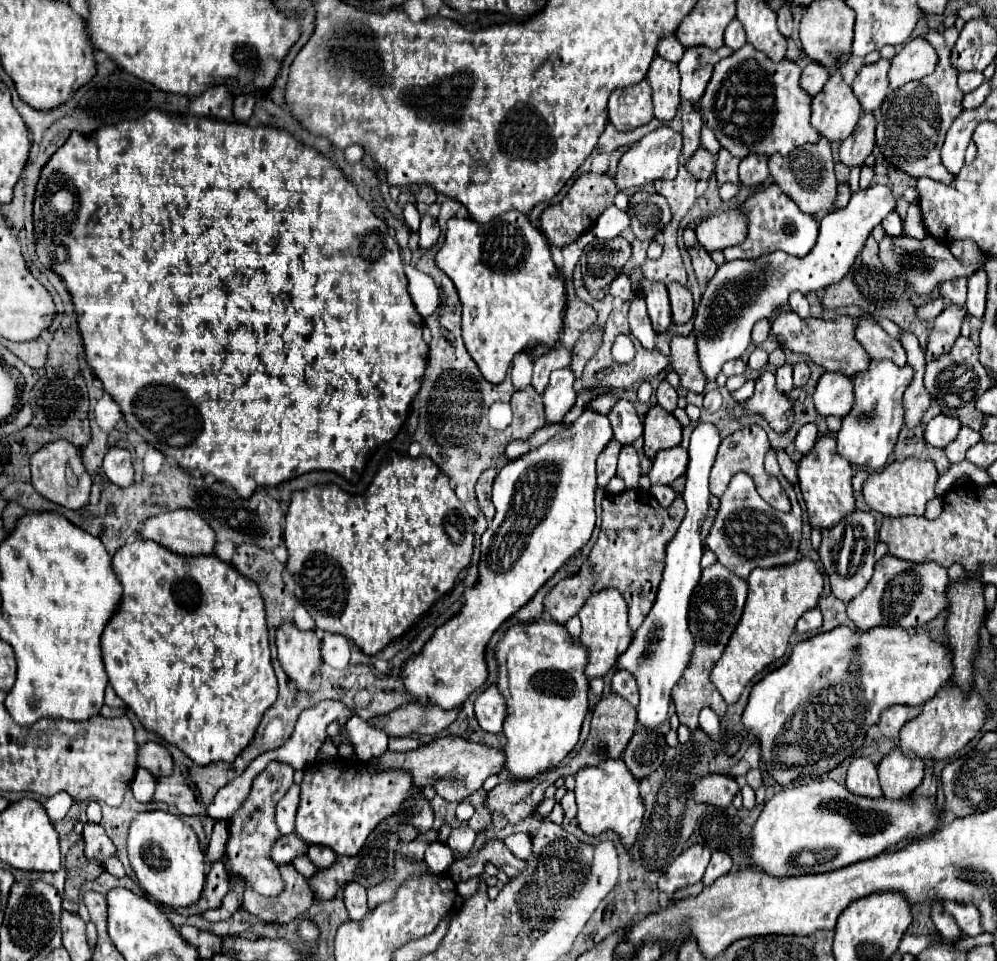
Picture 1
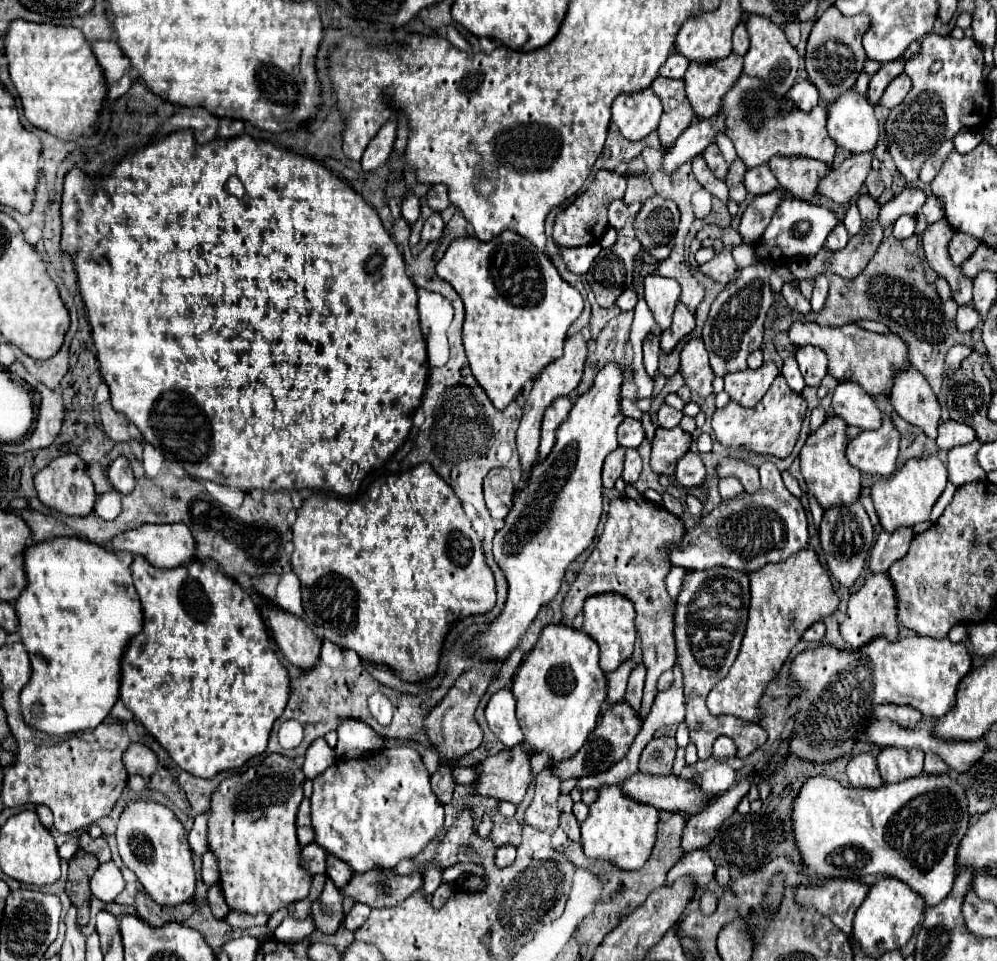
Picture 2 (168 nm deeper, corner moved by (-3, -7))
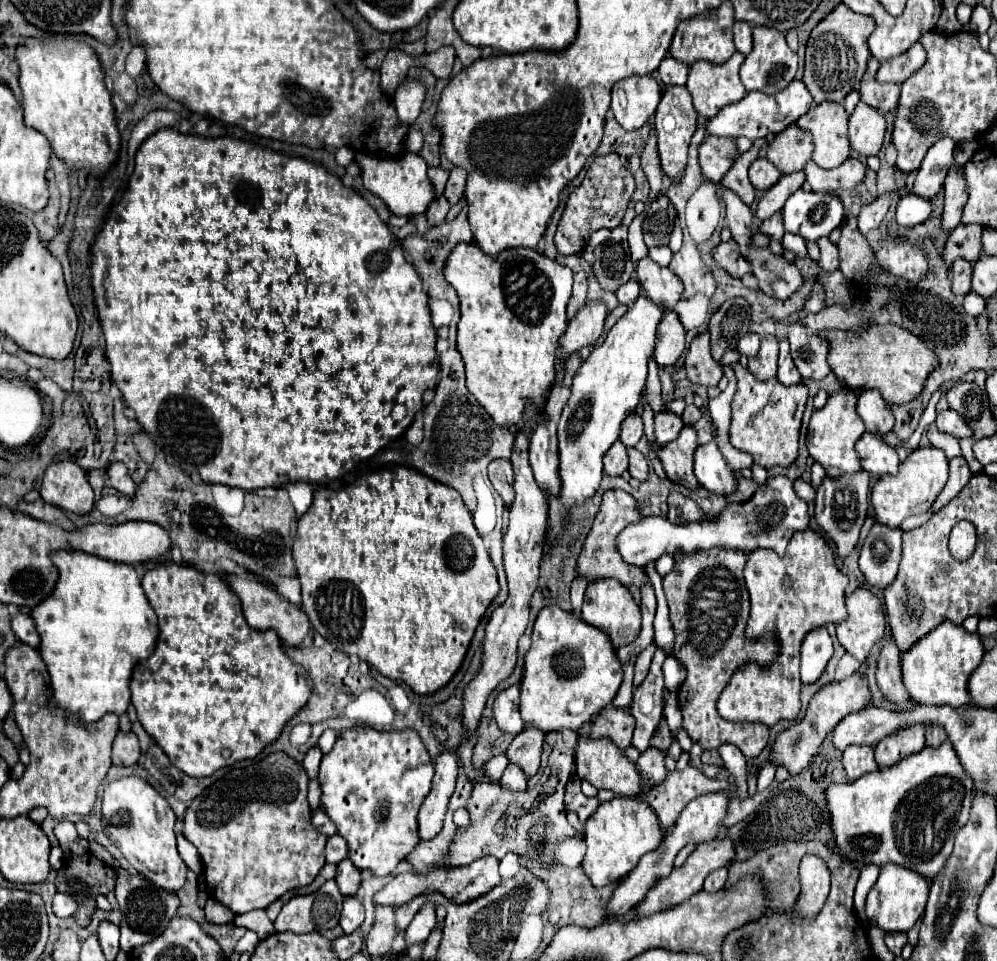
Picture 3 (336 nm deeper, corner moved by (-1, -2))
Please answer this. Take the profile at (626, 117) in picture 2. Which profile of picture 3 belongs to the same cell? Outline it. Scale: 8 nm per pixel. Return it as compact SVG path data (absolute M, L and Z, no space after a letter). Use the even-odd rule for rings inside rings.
M631 76L613 86L611 110L625 130L641 128L661 100L661 88L651 76Z

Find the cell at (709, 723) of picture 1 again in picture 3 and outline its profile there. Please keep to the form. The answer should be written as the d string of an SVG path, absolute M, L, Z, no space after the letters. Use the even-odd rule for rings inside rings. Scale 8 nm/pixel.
M723 744L719 748L723 760L725 760L725 768L735 776L735 786L737 786L738 794L748 796L747 787L747 760L741 754L741 750L733 744Z

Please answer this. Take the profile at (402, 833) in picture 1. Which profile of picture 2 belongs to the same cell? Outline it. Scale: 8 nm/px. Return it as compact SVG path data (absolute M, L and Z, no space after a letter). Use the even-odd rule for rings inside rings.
M393 747L381 749L369 759L339 759L337 765L317 775L311 795L311 823L315 843L345 861L355 873L363 873L373 867L391 869L399 861L413 859L419 851L423 851L443 829L443 805L429 787L429 771L425 769L421 755L411 747Z

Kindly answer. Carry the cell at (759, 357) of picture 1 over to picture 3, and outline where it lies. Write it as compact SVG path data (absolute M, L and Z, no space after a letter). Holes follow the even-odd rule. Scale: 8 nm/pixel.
M747 332L745 336L741 336L741 340L739 340L739 352L743 354L743 356L755 356L757 354L757 350L759 350L759 342L761 342L761 338L759 338L759 334L755 334L755 332Z

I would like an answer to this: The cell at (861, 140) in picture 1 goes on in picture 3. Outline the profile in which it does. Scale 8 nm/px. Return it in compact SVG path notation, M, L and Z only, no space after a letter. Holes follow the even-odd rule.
M849 158L841 166L829 170L823 170L815 162L809 162L805 166L805 176L813 192L841 192L855 188L863 180L865 166L855 158Z

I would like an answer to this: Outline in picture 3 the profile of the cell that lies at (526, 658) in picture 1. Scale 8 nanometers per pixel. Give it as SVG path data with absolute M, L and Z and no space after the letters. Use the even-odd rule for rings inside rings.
M559 606L543 608L537 616L531 634L531 648L525 654L525 674L521 680L521 716L525 724L535 726L543 732L571 728L579 732L597 712L611 704L623 680L623 670L617 660L613 644L609 644L605 632L585 624L579 616L565 612Z

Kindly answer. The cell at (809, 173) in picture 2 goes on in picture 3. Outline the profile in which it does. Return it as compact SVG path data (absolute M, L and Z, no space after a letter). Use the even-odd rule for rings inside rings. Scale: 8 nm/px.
M791 124L785 132L777 134L767 146L767 160L783 174L803 170L811 160L813 138L803 128Z

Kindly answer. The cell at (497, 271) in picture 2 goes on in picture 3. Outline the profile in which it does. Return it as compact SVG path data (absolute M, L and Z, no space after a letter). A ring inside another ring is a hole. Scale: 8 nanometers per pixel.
M459 244L449 254L445 264L445 280L455 288L461 302L461 320L457 326L457 350L465 362L467 390L477 398L477 402L487 410L493 422L501 428L535 428L537 420L531 426L525 424L525 398L527 404L533 404L539 410L539 416L545 416L545 404L549 390L555 384L557 362L559 362L559 338L567 328L567 302L573 286L571 268L549 260L547 256L529 250L529 248L511 248L501 252L497 260L481 252L477 244Z

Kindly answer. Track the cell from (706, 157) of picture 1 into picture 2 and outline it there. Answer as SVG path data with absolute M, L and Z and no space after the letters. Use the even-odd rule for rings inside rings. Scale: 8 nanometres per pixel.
M711 143L711 145L703 151L703 157L705 157L707 167L711 169L711 173L713 173L715 177L719 177L719 179L725 179L729 165L725 163L725 159L723 159L723 155L719 153L719 149L717 149L715 143Z

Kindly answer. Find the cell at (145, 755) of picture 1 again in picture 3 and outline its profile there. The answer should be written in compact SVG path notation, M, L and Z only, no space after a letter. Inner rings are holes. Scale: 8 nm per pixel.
M119 732L113 740L113 750L111 750L111 760L115 766L133 766L137 764L141 752L139 752L139 742L133 732Z

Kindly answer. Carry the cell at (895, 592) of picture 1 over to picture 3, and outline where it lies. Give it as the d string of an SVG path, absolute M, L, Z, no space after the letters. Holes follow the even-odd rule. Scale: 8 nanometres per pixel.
M859 586L849 598L847 598L847 610L849 610L849 616L845 622L839 622L837 624L837 640L839 644L857 660L857 662L863 662L869 654L871 648L875 648L883 636L885 636L885 614L883 614L883 606L881 606L881 600L871 592L867 590L865 586Z

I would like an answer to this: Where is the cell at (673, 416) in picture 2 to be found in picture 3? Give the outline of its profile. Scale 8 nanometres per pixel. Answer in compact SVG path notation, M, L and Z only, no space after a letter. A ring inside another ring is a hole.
M673 412L657 414L655 416L655 436L657 436L659 446L665 446L665 444L673 442L673 438L679 436L683 426L685 424L681 422L681 418L677 414L673 414Z

